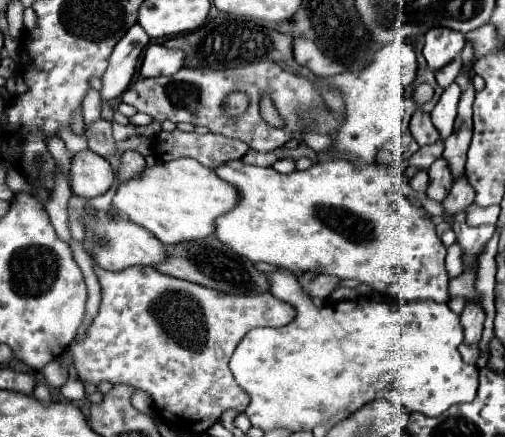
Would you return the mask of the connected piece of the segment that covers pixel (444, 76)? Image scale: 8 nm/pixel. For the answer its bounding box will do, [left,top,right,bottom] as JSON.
[436,57,462,89]

